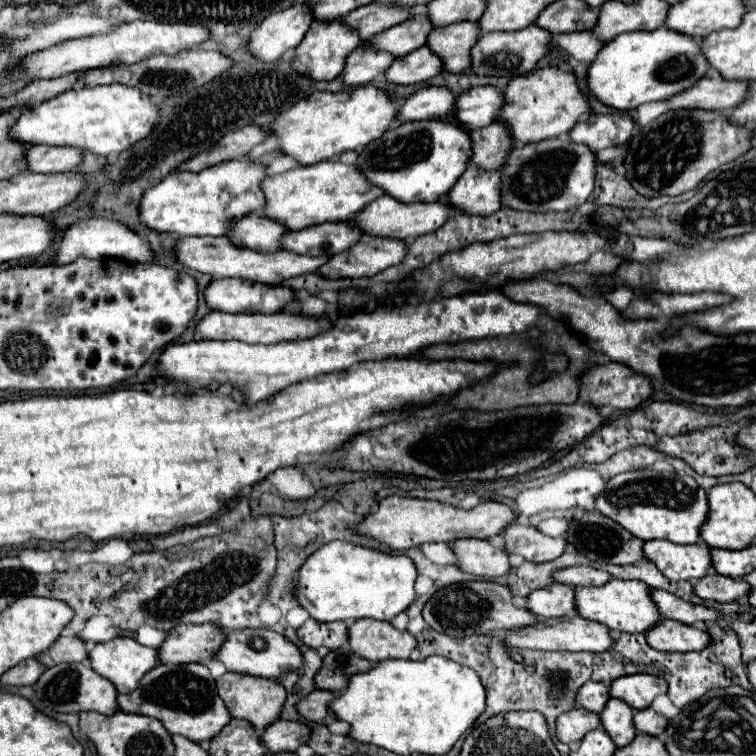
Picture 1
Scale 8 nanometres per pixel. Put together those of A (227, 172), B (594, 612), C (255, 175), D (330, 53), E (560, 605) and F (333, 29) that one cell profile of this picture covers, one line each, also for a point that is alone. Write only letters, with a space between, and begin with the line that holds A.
A C
B
D F
E

